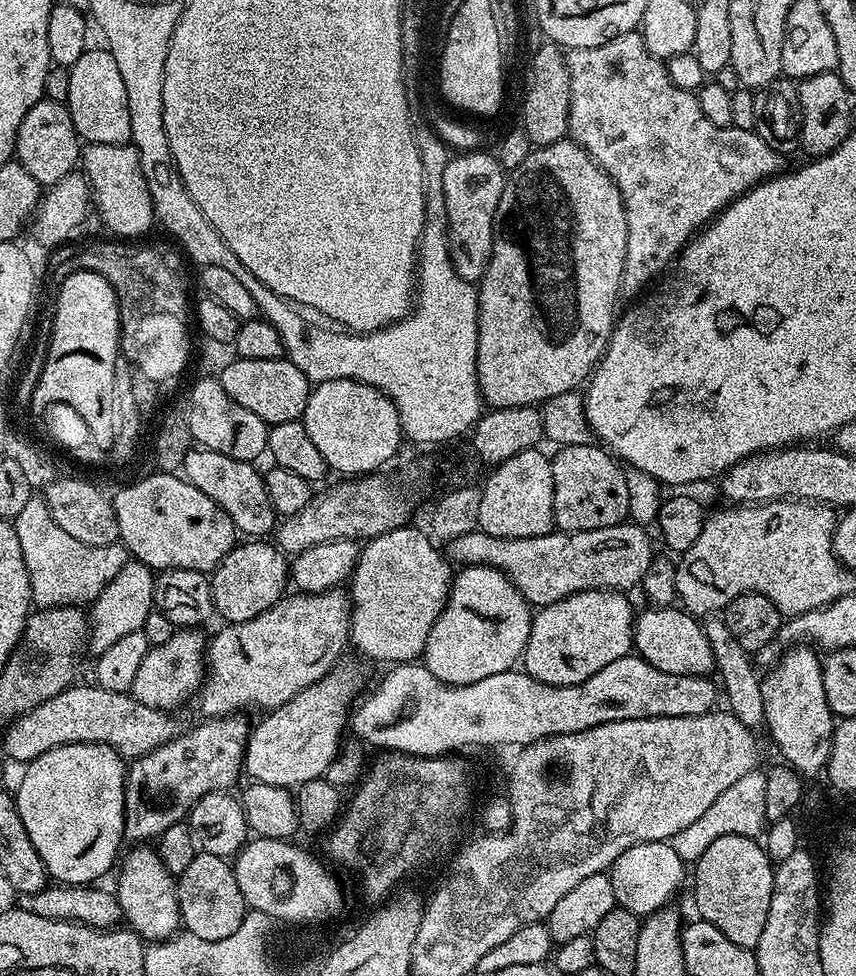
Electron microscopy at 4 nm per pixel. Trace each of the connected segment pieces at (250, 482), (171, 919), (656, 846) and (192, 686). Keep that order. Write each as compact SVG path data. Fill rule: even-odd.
M200 448L186 454L182 475L188 483L198 486L206 498L214 498L222 510L234 522L237 533L248 538L264 538L275 529L278 517L270 502L270 494L266 494L264 477L255 463L238 458L226 458L226 454L212 452L208 448Z
M136 846L132 853L119 865L120 881L114 887L114 895L120 901L120 910L127 927L137 932L145 942L170 940L181 931L180 907L176 882L166 870L164 859L155 847Z
M655 840L630 846L625 852L618 854L610 869L615 903L641 918L657 912L679 890L680 883L684 880L684 869L686 864L675 853L671 843Z
M196 630L173 631L170 642L153 644L148 649L146 658L142 658L142 667L134 678L131 695L151 708L171 713L188 695L201 687L206 676L206 640Z

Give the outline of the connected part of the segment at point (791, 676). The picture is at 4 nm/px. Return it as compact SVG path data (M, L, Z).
M804 644L791 648L794 649L785 656L783 653L774 666L767 669L768 677L764 676L760 681L765 706L764 724L772 731L777 750L784 755L783 763L809 778L819 772L821 775L828 767L834 717L826 702L826 690L822 690L822 660L817 649Z

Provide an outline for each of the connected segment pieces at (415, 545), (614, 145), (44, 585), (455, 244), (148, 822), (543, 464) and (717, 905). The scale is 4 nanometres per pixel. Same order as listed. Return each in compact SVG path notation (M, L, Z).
M412 527L395 528L367 541L361 547L360 560L350 577L350 644L372 660L412 662L423 657L430 630L448 605L453 569L445 553L435 548L437 545L430 539L429 533Z
M639 31L622 34L602 46L571 49L566 59L570 74L568 136L581 144L613 180L624 203L628 241L620 287L625 293L647 289L647 284L655 281L661 275L659 272L683 252L684 245L733 200L781 171L781 153L766 146L755 130L714 126L702 114L699 95L682 90L668 77L665 61L650 54Z
M34 498L22 506L22 514L16 516L14 527L28 580L32 583L32 602L40 610L87 605L100 595L126 563L125 549L119 543L91 548L78 542L78 538L70 538L70 534L54 522L48 513L48 504L42 498Z
M484 150L453 155L444 167L442 190L448 251L463 280L478 282L488 268L492 257L492 227L505 179L506 172L500 167L499 159L495 155L487 156Z
M234 714L200 722L189 736L177 734L146 756L135 757L127 765L124 785L124 840L146 842L150 836L159 837L170 826L181 823L193 806L206 794L231 789L231 784L242 776L244 751L248 749L250 723L244 714Z
M535 447L528 448L509 460L495 465L491 469L488 481L480 488L480 505L478 506L479 531L494 538L534 538L545 536L553 531L552 511L554 510L554 482L552 481L552 461Z
M724 836L711 842L700 860L694 864L696 869L696 908L699 919L710 922L743 948L755 949L762 930L766 930L766 914L770 914L770 898L774 890L774 865L767 852L751 836Z

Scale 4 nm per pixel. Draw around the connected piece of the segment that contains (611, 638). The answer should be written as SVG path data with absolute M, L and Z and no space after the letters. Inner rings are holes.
M592 588L588 592L575 592L565 600L543 605L532 617L532 629L522 657L523 671L547 684L581 684L586 678L598 674L602 666L610 666L610 662L629 655L634 648L634 611L624 596L627 595L620 590Z

